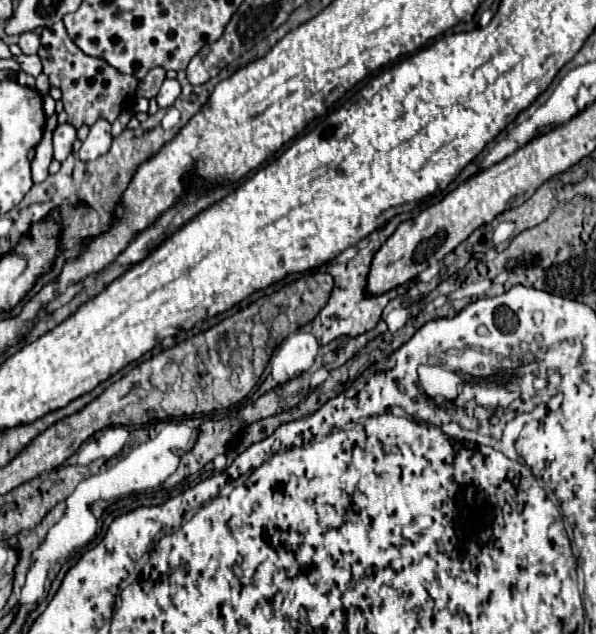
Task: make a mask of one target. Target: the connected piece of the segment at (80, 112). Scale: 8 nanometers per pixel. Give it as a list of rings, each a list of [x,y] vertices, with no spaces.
[[[61,21],[43,29],[39,59],[43,63],[43,73],[49,77],[49,83],[63,91],[61,101],[67,113],[67,123],[71,123],[75,129],[79,129],[81,125],[91,127],[97,119],[107,119],[109,123],[113,123],[123,109],[129,109],[135,103],[139,81],[131,75],[119,73],[115,67],[107,65],[107,61],[99,57],[85,55],[71,41]]]

